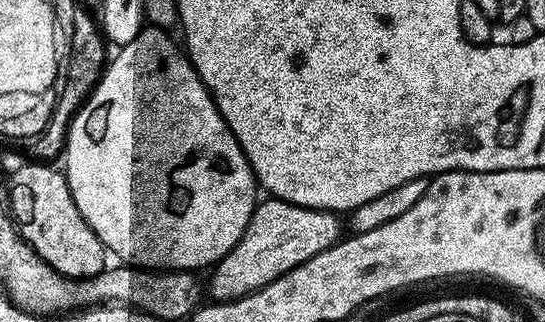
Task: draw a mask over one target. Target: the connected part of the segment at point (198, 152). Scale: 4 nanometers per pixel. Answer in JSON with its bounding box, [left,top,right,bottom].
[62,26,258,270]

